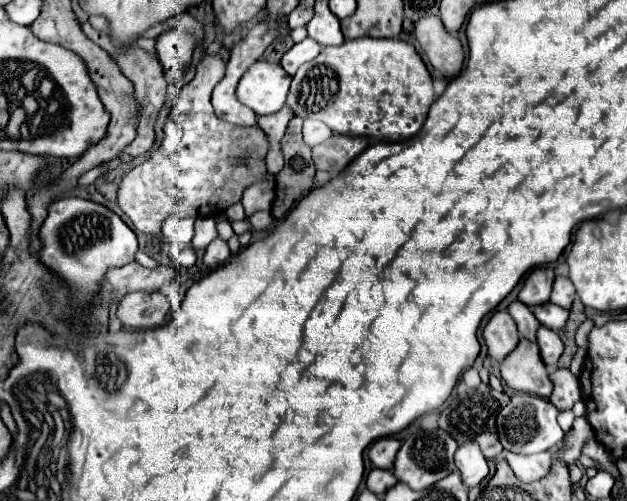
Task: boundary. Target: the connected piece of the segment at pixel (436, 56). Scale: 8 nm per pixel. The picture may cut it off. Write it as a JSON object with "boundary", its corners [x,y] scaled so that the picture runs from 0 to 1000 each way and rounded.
{"boundary":[[[697,32],[668,36],[662,48],[662,76],[700,148],[710,156],[732,148],[742,116],[735,84],[710,64],[707,44]]]}

